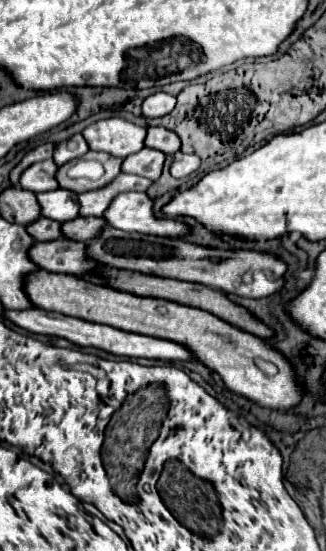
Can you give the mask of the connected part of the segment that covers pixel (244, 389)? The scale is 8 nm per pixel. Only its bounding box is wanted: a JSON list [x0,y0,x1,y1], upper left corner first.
[26,270,302,410]

